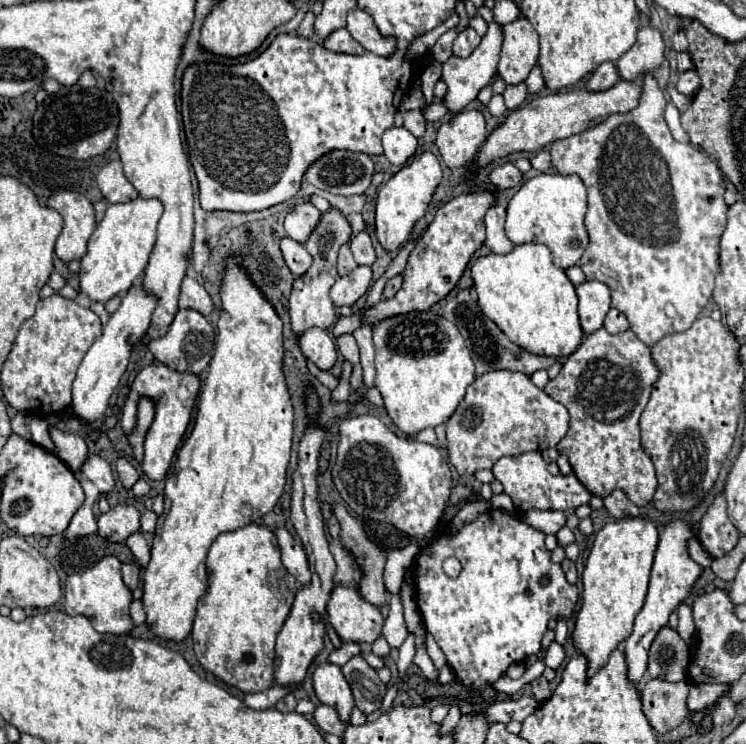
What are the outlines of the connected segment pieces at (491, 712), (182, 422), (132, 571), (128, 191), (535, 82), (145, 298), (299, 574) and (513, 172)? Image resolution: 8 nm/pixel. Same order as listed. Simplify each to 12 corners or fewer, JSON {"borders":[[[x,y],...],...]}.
{"borders":[[[534,697],[496,701],[484,713],[490,725],[524,721]],[[162,363],[136,375],[122,409],[122,429],[136,425],[136,401],[166,403],[144,441],[148,479],[170,469],[188,429],[200,379]],[[122,565],[124,583],[134,591],[140,583],[140,567]],[[120,161],[102,167],[96,181],[108,203],[138,197]],[[538,65],[526,79],[530,95],[544,87]],[[130,287],[72,385],[84,421],[104,417],[158,297]],[[286,527],[274,533],[284,567],[302,585],[310,569],[302,545]],[[512,163],[490,171],[488,179],[496,189],[516,187],[522,173]]]}

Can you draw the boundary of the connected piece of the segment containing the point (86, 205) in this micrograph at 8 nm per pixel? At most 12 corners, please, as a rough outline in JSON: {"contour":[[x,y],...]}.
{"contour":[[54,193],[46,205],[64,219],[54,247],[66,265],[82,259],[96,227],[82,193]]}

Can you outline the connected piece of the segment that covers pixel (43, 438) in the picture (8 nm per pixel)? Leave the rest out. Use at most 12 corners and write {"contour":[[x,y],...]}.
{"contour":[[30,421],[32,441],[46,451],[54,443],[48,435],[48,425]]}

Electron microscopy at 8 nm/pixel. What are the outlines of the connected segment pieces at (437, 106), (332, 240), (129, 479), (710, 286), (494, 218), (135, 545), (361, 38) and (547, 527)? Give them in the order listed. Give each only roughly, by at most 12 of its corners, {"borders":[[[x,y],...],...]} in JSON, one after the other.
{"borders":[[[442,101],[424,107],[426,121],[438,121],[448,113]],[[336,209],[306,241],[314,257],[290,293],[292,331],[328,329],[338,249],[350,225]],[[118,459],[116,471],[126,489],[140,473],[126,459]],[[636,109],[552,143],[586,279],[646,345],[708,305],[726,183]],[[506,209],[486,213],[486,247],[498,255],[514,249],[504,233]],[[142,533],[126,539],[140,567],[150,561],[150,549]],[[358,7],[346,29],[366,51],[390,55],[394,45],[378,33],[372,17]],[[526,511],[522,519],[542,533],[558,533],[562,511]]]}

